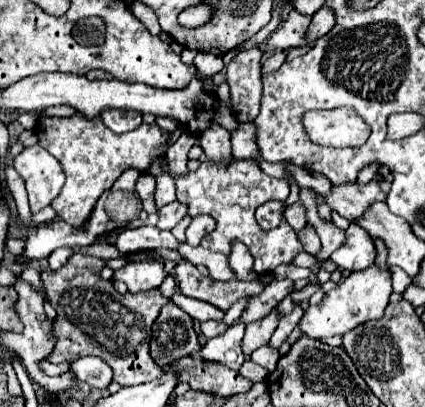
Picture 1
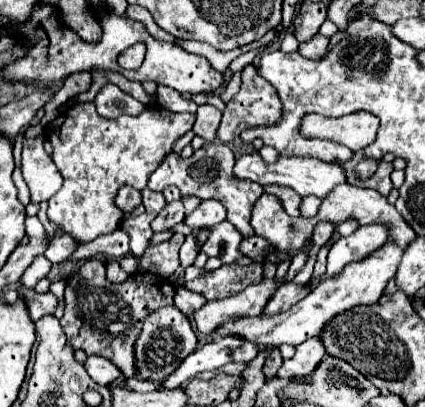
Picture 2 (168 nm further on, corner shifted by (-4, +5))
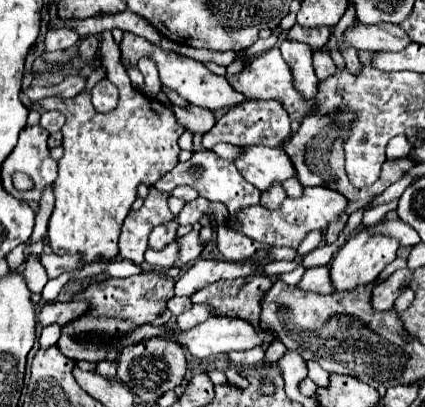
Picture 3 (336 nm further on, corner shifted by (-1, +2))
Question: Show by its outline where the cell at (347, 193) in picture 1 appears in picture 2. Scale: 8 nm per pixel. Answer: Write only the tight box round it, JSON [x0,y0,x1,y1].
[235,152,347,200]

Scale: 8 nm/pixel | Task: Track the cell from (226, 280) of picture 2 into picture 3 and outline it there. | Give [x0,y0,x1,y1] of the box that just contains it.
[192,275,272,329]

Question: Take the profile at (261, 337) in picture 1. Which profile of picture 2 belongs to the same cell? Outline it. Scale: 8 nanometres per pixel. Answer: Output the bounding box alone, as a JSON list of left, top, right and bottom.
[261,282,309,316]

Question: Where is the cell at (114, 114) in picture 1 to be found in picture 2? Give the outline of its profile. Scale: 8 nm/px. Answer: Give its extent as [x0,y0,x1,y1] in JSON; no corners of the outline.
[95,84,145,120]

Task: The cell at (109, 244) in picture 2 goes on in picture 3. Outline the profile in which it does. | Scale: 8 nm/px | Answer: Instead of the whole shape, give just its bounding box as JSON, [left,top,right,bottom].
[40,253,82,279]

